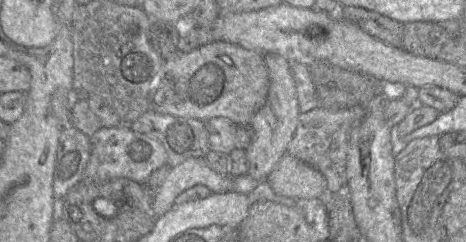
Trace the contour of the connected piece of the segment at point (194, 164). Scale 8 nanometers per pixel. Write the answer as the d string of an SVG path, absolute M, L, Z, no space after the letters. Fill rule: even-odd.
M190 158L173 167L154 194L154 211L157 218L170 211L175 199L187 189L205 185L213 193L232 190L233 177L221 175L210 168L205 158Z

